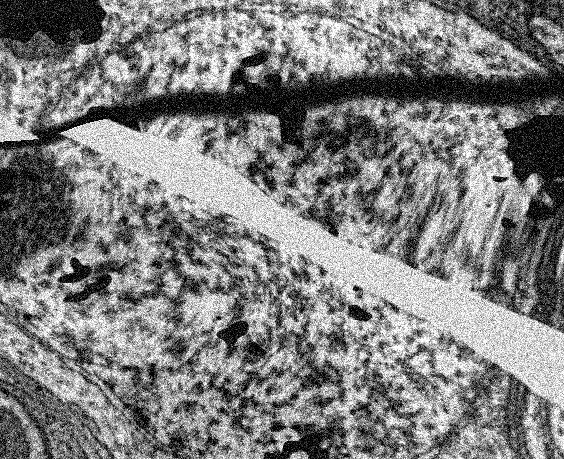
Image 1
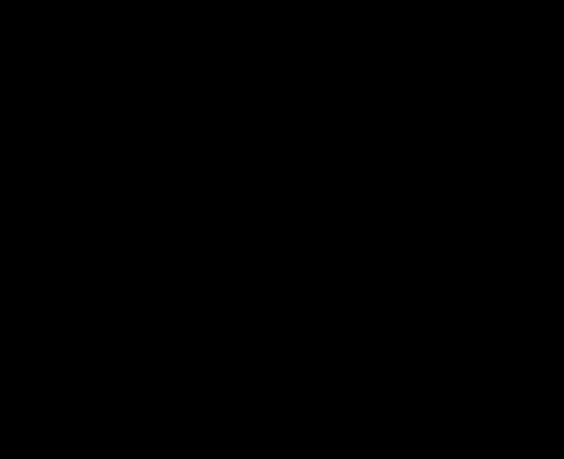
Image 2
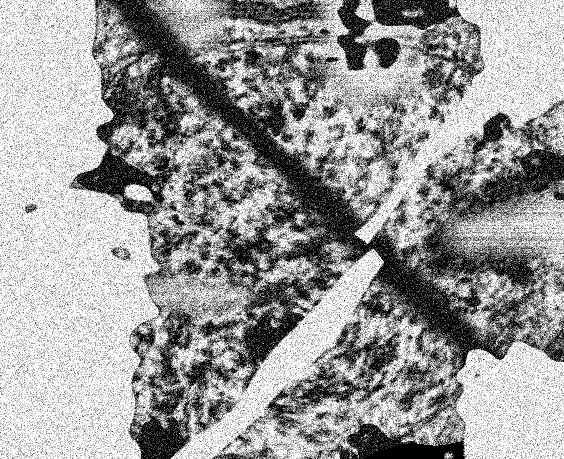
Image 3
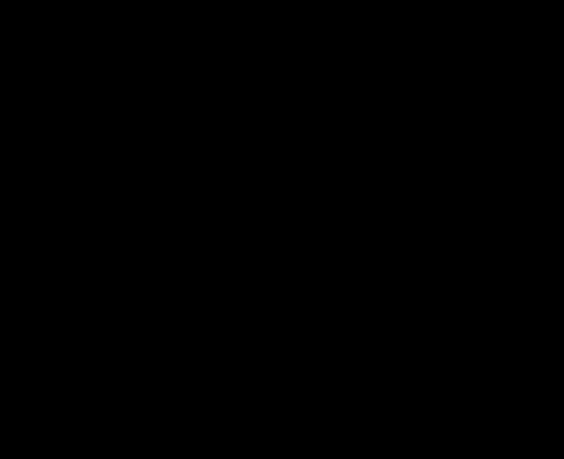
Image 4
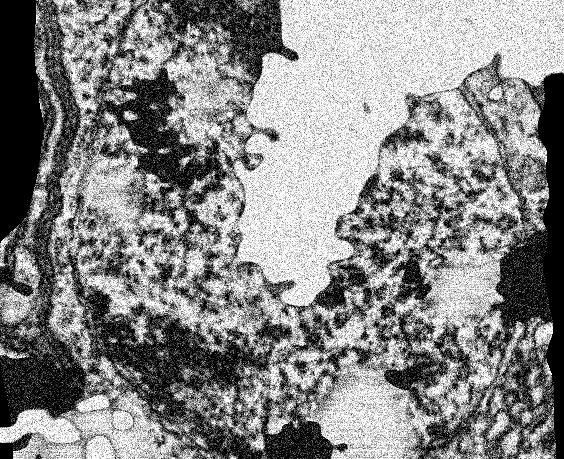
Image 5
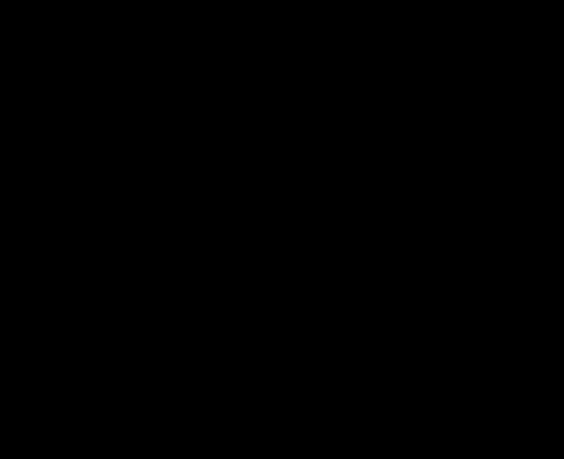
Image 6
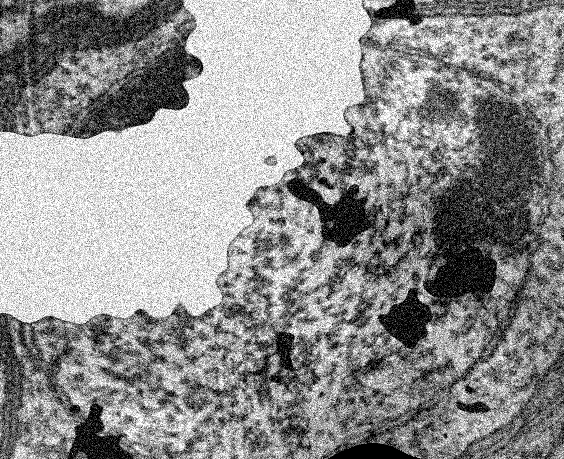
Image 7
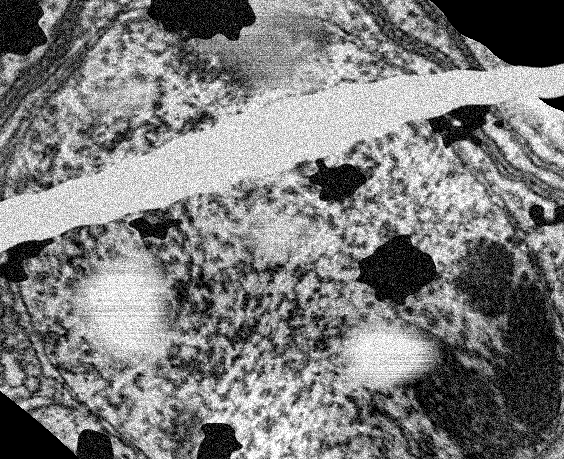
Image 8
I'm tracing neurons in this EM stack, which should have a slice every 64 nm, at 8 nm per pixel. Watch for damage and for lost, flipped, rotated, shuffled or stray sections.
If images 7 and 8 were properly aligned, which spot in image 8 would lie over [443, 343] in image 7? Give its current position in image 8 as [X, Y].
[329, 434]

